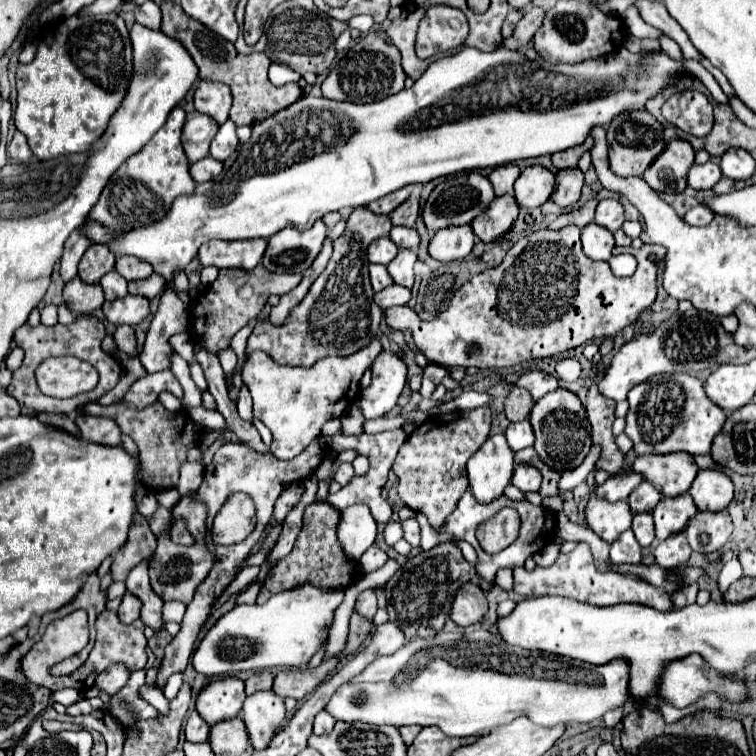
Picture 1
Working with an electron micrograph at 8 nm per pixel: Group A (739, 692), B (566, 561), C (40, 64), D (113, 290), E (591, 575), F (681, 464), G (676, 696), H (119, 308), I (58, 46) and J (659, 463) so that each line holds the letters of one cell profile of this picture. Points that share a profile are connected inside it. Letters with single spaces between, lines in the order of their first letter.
A G
B E
C I
D
F J
H

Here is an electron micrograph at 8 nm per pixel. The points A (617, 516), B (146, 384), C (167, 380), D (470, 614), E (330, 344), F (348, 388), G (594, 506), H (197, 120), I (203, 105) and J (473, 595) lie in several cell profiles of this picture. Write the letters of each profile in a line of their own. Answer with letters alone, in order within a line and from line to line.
A G
B C
D J
E
F
H
I

